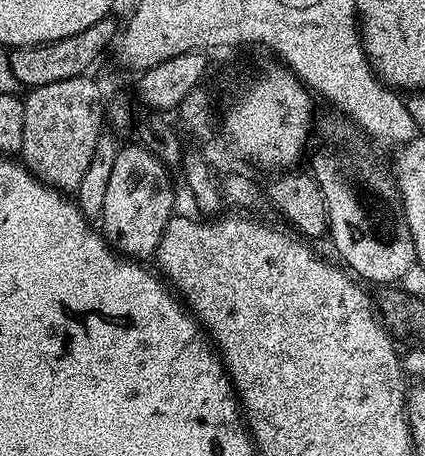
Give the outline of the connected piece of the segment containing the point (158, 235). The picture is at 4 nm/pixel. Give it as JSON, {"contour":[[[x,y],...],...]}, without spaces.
{"contour":[[[133,141],[119,146],[118,156],[112,165],[112,174],[108,180],[108,189],[104,193],[104,209],[100,216],[100,230],[106,237],[107,243],[119,253],[130,251],[155,252],[162,241],[162,234],[168,225],[171,215],[175,214],[174,187],[170,184],[171,172],[165,163],[141,142]]]}

